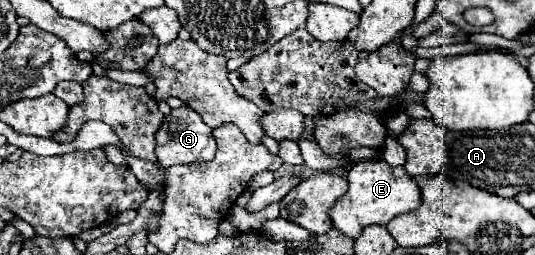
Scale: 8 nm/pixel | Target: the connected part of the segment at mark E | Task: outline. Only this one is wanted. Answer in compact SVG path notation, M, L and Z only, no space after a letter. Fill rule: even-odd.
M385 160L357 162L349 170L347 180L349 180L349 190L345 196L341 196L337 200L337 204L331 208L329 216L333 220L333 226L349 238L357 238L365 226L371 226L371 224L385 226L395 216L413 212L421 204L419 186L413 180L413 176L409 176L403 166L393 168Z

